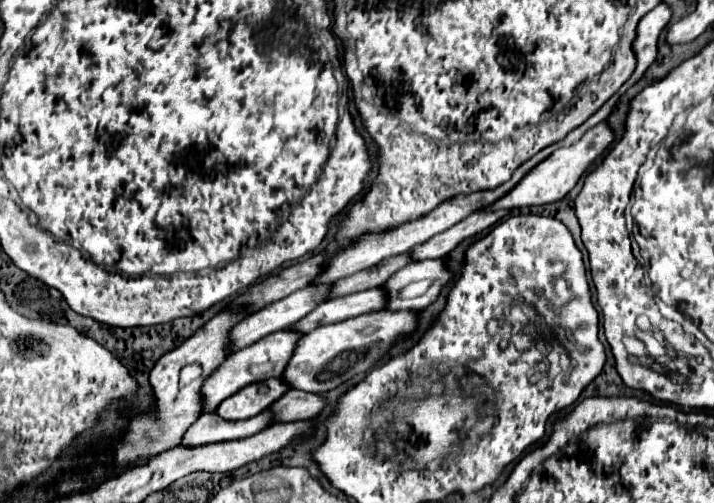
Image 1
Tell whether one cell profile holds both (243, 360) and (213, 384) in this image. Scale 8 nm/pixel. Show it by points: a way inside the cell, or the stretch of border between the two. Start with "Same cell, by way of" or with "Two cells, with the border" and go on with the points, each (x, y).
Same cell, by way of (227, 369)

